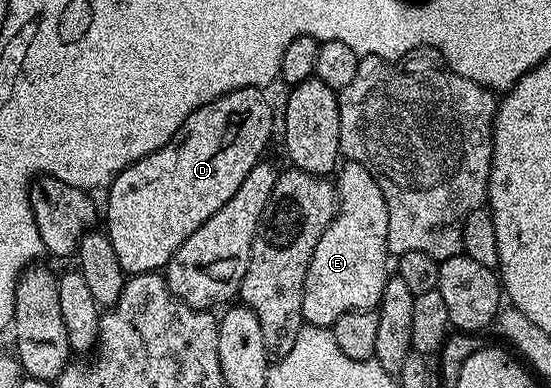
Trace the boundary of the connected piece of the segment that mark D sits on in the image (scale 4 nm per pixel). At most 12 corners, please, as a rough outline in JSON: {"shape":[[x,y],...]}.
{"shape":[[261,89],[199,107],[107,187],[127,275],[164,270],[266,156]]}

